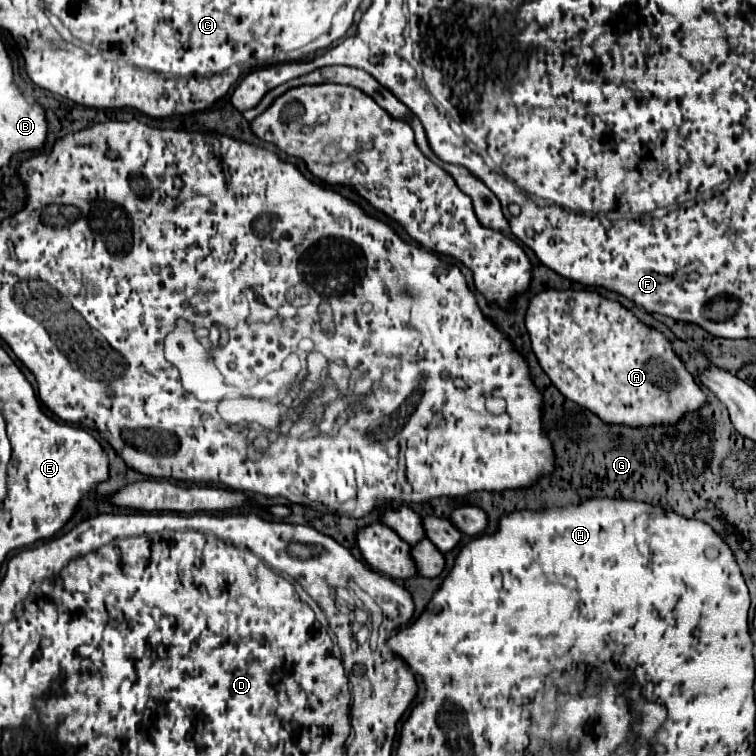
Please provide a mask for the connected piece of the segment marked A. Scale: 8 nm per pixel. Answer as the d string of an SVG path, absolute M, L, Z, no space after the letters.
M548 289L548 291L542 291L538 295L532 297L530 305L528 305L528 311L526 311L526 327L528 327L528 333L530 333L530 339L532 339L532 349L542 365L542 369L546 371L546 375L550 377L550 381L558 387L558 391L568 397L570 401L594 411L602 421L606 423L626 423L626 425L632 425L632 427L650 427L650 425L674 425L684 413L688 411L698 411L704 403L706 403L706 395L702 393L700 385L696 383L696 379L686 371L686 367L682 365L680 357L674 353L674 349L670 347L668 339L658 333L656 329L652 327L646 327L642 325L628 309L624 309L620 303L616 301L610 301L610 299L604 299L602 295L598 293L590 293L590 291L556 291L556 289Z

